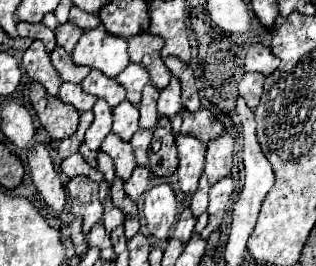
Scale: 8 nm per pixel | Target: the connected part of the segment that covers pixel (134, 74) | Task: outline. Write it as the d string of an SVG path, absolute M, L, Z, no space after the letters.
M129 63L115 79L125 87L127 99L131 103L139 103L141 101L141 89L149 83L149 73L143 65Z

